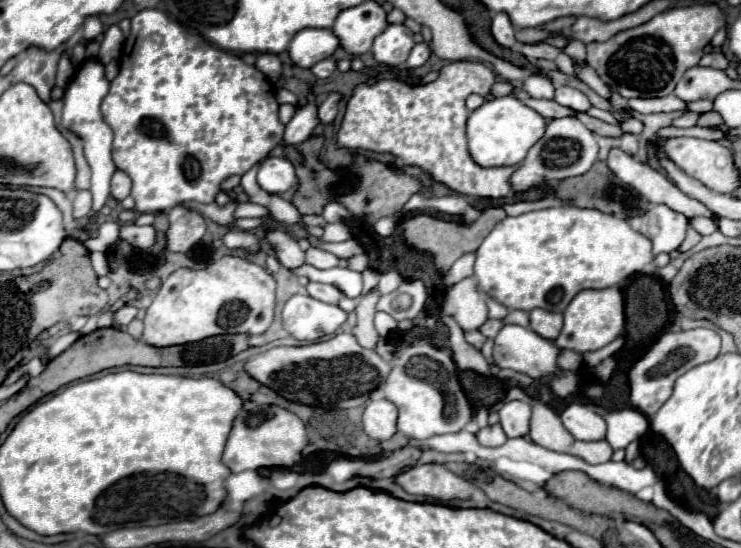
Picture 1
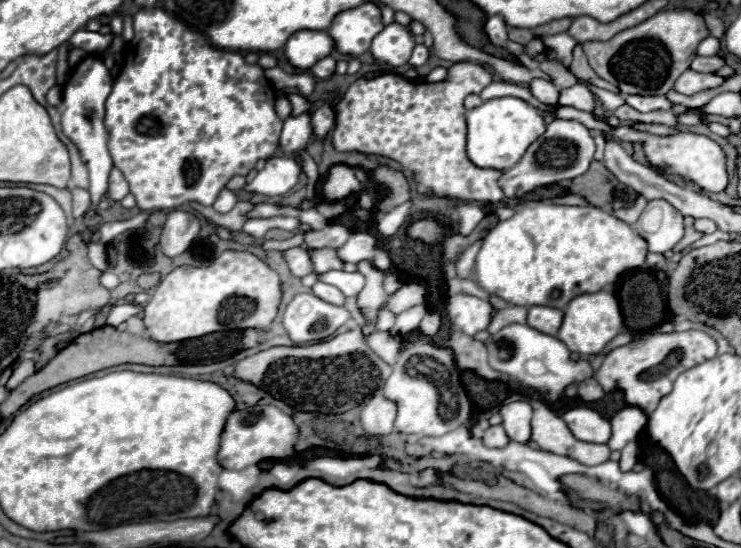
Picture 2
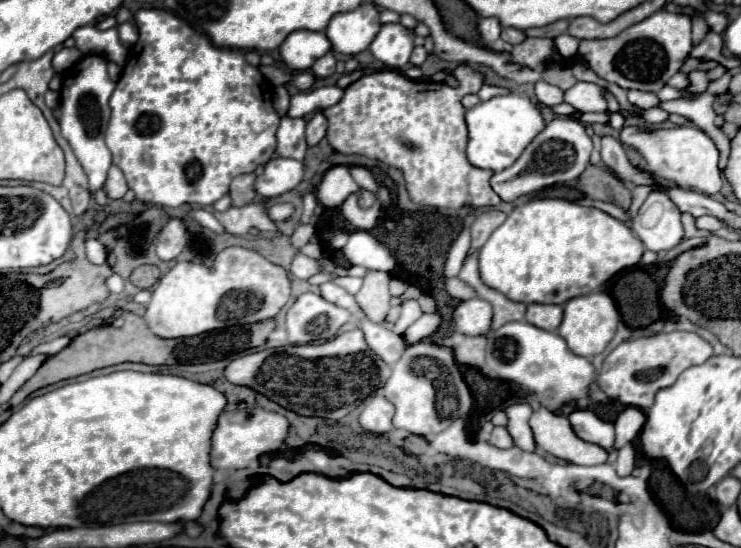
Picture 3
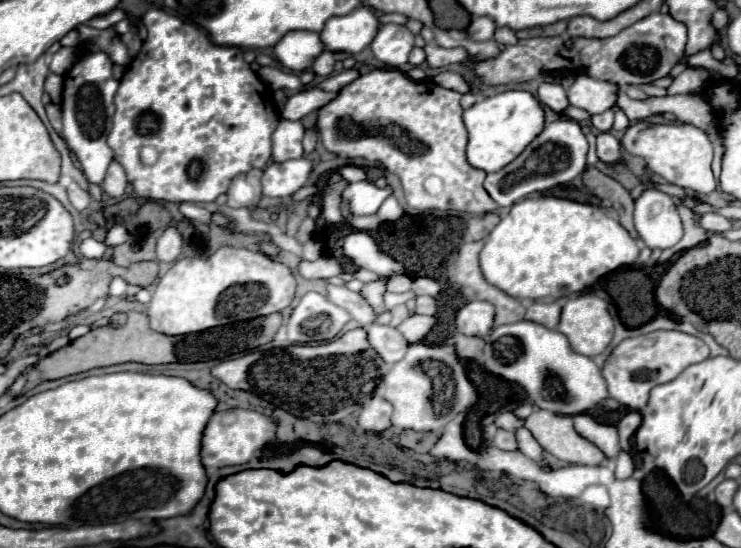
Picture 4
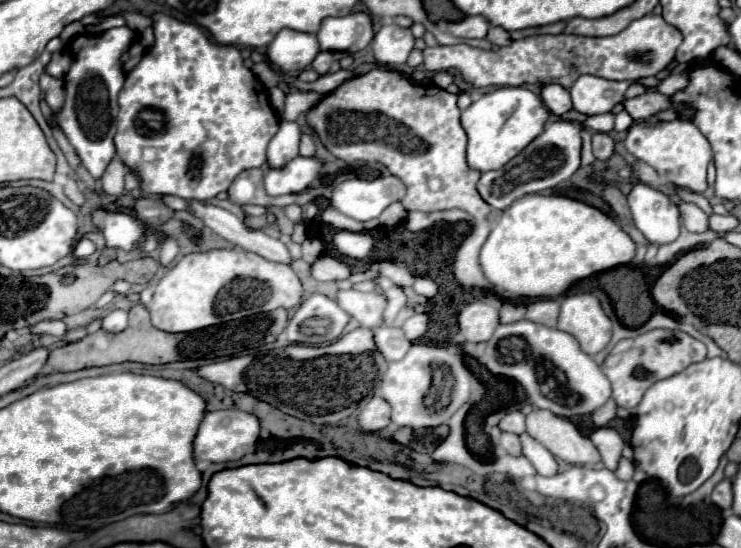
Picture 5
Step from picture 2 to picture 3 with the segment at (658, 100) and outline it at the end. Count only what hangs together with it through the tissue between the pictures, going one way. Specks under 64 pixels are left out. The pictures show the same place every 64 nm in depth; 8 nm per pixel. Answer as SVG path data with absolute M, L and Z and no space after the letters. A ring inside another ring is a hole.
M628 90L628 102L642 108L642 110L648 110L648 108L654 108L656 104L660 104L660 98L652 92L638 92L638 90Z

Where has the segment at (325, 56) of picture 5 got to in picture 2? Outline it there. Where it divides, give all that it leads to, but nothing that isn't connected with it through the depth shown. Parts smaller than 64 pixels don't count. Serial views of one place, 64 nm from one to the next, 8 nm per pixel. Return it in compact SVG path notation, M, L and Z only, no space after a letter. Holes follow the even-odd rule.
M326 56L324 60L316 62L316 64L310 68L310 72L312 72L316 78L328 78L328 76L334 74L334 68L336 68L336 60L334 60L332 56Z

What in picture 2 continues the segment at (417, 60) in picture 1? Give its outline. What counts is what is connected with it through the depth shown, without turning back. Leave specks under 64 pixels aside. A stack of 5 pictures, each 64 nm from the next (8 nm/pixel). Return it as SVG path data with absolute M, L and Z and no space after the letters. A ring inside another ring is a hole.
M420 44L420 46L414 48L408 64L410 64L410 66L422 66L426 60L428 60L428 48L426 48L424 44Z

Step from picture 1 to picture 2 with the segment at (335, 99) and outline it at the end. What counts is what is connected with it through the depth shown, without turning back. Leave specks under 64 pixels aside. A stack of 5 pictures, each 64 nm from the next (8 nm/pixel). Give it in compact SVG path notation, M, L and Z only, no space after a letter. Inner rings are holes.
M326 102L312 112L312 128L316 138L324 138L334 126L334 108Z

